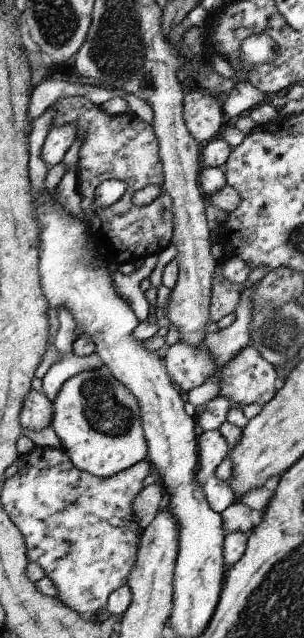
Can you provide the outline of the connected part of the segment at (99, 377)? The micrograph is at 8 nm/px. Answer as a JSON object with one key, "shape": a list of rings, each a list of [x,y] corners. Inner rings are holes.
{"shape":[[[105,364],[101,369],[83,371],[83,373],[67,379],[52,405],[54,412],[50,425],[60,439],[64,452],[79,471],[106,478],[147,459],[148,447],[142,428],[141,412],[139,411],[137,398],[123,383],[119,383],[113,377]]]}

